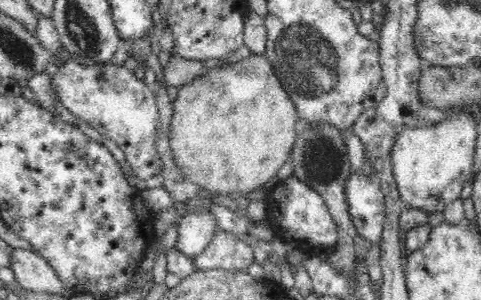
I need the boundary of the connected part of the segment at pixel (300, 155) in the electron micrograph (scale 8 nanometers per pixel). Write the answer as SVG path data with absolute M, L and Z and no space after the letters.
M315 124L303 130L295 141L290 155L293 174L312 187L324 199L337 223L337 246L335 251L326 257L326 260L338 273L348 273L352 269L352 265L355 265L355 256L357 255L354 250L354 237L356 237L357 231L348 213L348 204L346 196L344 196L346 181L350 179L350 172L352 172L352 164L348 159L348 150L344 139L342 131L338 130L336 126Z

